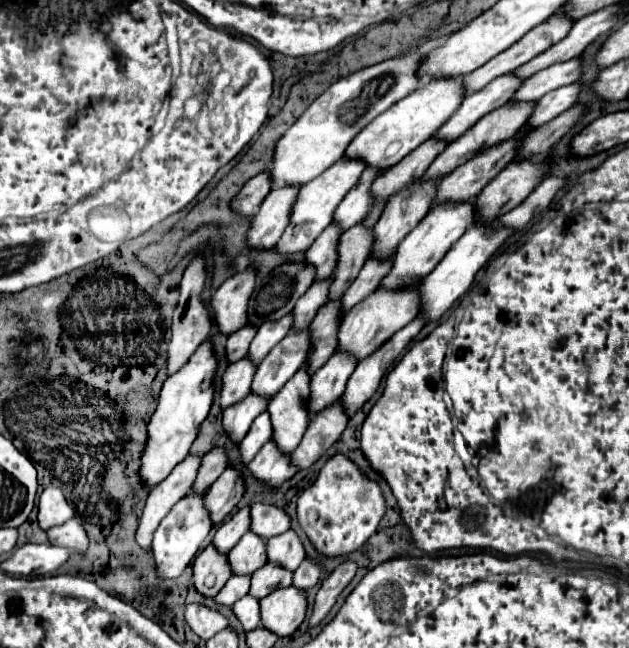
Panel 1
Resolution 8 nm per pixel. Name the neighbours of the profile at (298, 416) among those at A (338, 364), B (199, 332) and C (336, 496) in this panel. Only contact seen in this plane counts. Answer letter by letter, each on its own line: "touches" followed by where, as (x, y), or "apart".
A: touches (308, 398)
B: apart
C: apart

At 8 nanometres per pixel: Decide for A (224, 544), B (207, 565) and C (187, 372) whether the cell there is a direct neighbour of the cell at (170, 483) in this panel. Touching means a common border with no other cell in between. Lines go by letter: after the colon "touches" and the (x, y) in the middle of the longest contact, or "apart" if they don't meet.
A: apart
B: apart
C: touches (170, 472)

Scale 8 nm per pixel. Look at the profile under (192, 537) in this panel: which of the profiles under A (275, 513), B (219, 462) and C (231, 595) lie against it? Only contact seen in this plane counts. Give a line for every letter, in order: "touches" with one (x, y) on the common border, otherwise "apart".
A: apart
B: touches (196, 493)
C: apart

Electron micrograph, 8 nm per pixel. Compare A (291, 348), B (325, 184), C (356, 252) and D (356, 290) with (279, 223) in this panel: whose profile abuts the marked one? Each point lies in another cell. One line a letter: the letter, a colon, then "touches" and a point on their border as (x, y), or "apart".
A: apart
B: touches (288, 218)
C: apart
D: apart

